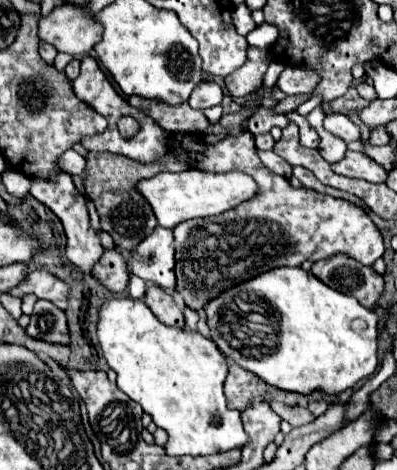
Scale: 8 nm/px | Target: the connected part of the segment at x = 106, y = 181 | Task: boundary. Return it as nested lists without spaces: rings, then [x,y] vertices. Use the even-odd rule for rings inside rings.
[[[88,152],[86,156],[86,178],[84,178],[84,188],[88,198],[94,202],[98,216],[100,216],[100,226],[106,230],[112,238],[118,250],[132,250],[136,248],[154,228],[156,228],[156,218],[148,206],[148,202],[134,190],[134,184],[140,178],[150,178],[156,172],[170,170],[170,172],[180,172],[186,170],[188,166],[180,162],[180,158],[168,158],[162,164],[138,164],[136,160],[130,160],[126,156],[118,156],[112,152]]]

